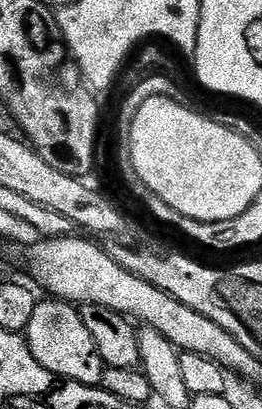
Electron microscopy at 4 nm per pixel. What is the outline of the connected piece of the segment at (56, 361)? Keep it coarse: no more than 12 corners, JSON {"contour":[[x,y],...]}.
{"contour":[[40,300],[25,336],[56,379],[102,386],[105,366],[71,302]]}

